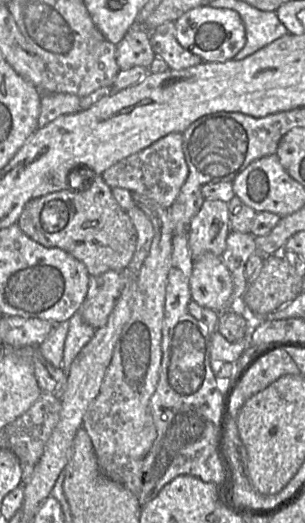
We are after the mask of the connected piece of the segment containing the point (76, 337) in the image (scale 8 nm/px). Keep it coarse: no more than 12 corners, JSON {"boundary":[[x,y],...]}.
{"boundary":[[80,312],[69,318],[62,364],[65,373],[95,330]]}

